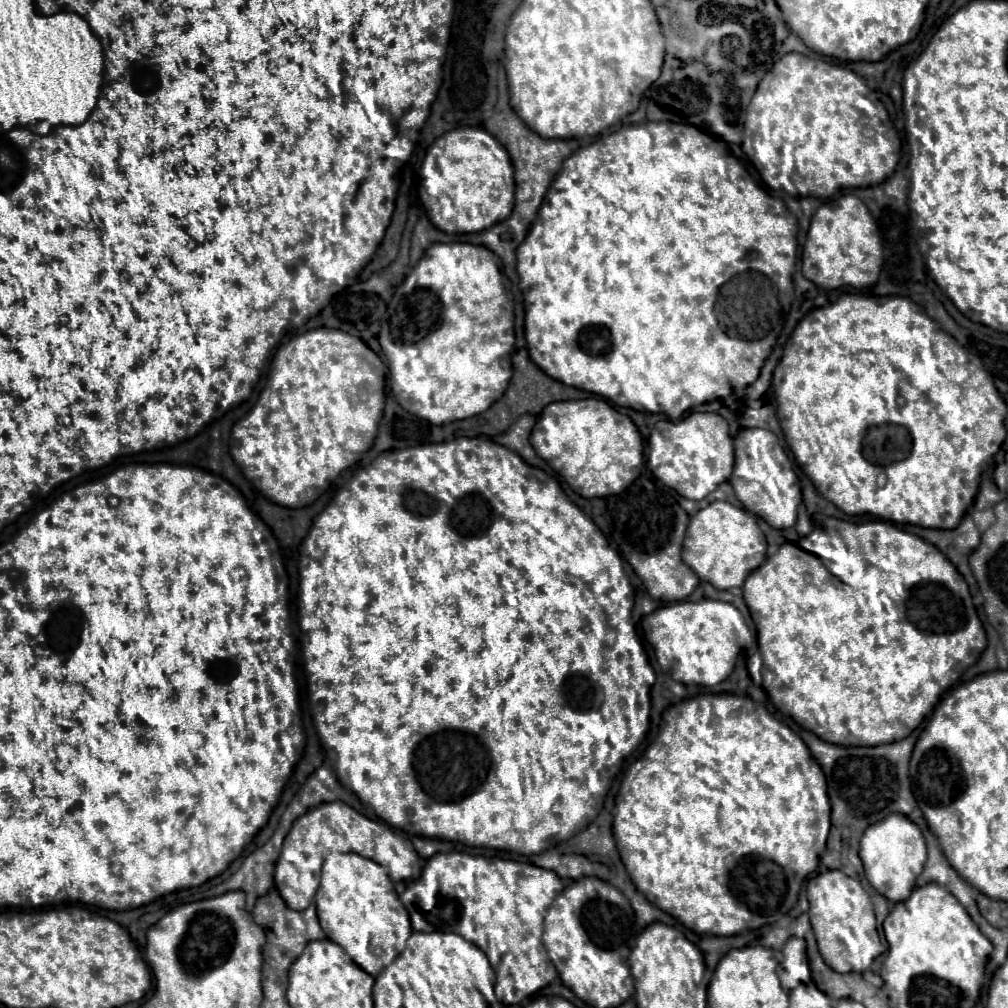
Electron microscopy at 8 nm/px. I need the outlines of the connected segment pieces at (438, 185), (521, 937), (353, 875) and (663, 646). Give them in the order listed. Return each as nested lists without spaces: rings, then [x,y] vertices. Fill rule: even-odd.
[[[458,127],[438,137],[426,153],[420,177],[419,198],[426,215],[446,233],[478,233],[512,213],[514,169],[510,155],[480,127]]]
[[[452,851],[452,853],[436,853],[426,861],[426,867],[420,879],[414,881],[412,885],[412,893],[418,903],[416,907],[420,907],[424,917],[438,931],[458,933],[486,953],[496,973],[494,989],[498,1001],[504,1005],[514,1005],[526,999],[528,995],[534,995],[536,991],[544,989],[558,975],[556,967],[552,967],[552,961],[546,955],[542,941],[544,915],[550,903],[556,899],[556,895],[560,895],[560,891],[567,886],[554,871],[548,871],[530,863],[518,863],[518,861],[500,859],[500,857],[496,859],[470,857],[466,853]]]
[[[358,853],[326,857],[322,865],[322,881],[316,893],[316,909],[326,937],[338,943],[352,961],[372,977],[404,951],[406,939],[412,935],[408,911],[398,899],[386,869]]]
[[[680,601],[646,615],[642,625],[646,627],[646,639],[652,643],[660,667],[674,681],[710,687],[724,681],[734,671],[736,657],[740,653],[730,613],[732,605],[722,601]]]

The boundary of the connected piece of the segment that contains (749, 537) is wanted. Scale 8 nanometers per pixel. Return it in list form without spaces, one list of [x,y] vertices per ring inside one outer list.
[[[714,501],[690,519],[682,559],[702,581],[714,585],[716,589],[742,587],[748,573],[766,559],[766,537],[754,515],[728,501]]]

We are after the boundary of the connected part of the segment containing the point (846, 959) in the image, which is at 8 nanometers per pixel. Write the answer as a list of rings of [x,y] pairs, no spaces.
[[[826,871],[808,881],[806,893],[810,901],[810,923],[826,965],[830,965],[838,973],[866,971],[870,963],[884,951],[884,947],[876,931],[872,901],[862,885],[842,871]]]

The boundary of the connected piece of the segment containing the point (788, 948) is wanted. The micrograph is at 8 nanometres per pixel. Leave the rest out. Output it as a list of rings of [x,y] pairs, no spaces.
[[[798,937],[788,939],[788,943],[784,945],[784,949],[780,953],[780,959],[782,961],[778,965],[778,977],[786,991],[812,981],[804,939],[798,939]]]

